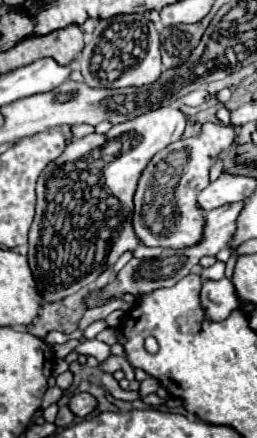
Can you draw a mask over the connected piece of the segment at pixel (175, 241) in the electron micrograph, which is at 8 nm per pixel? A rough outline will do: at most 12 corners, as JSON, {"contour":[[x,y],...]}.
{"contour":[[204,122],[158,152],[134,194],[146,246],[204,236],[198,194],[236,128]]}

